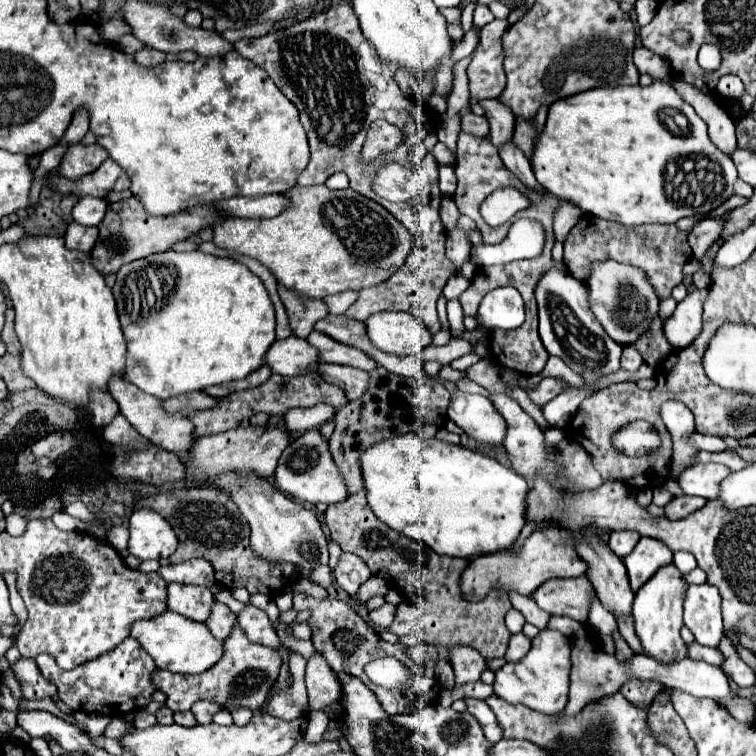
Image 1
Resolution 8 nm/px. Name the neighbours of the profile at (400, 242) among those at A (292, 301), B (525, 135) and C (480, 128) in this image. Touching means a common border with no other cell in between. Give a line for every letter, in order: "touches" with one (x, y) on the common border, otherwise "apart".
A: touches (298, 292)
B: apart
C: apart

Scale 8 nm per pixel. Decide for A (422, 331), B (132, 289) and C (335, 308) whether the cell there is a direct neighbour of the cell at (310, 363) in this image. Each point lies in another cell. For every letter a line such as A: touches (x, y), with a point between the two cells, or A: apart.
A: apart
B: touches (267, 351)
C: apart

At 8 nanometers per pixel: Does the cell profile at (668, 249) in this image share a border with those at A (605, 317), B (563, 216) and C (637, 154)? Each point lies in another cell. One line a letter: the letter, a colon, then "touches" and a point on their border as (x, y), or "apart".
A: touches (644, 275)
B: touches (571, 227)
C: touches (627, 225)

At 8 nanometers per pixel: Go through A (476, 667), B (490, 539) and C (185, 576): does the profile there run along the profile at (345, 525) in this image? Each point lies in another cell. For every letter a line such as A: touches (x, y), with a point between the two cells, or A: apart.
A: touches (471, 646)
B: touches (408, 536)
C: apart

